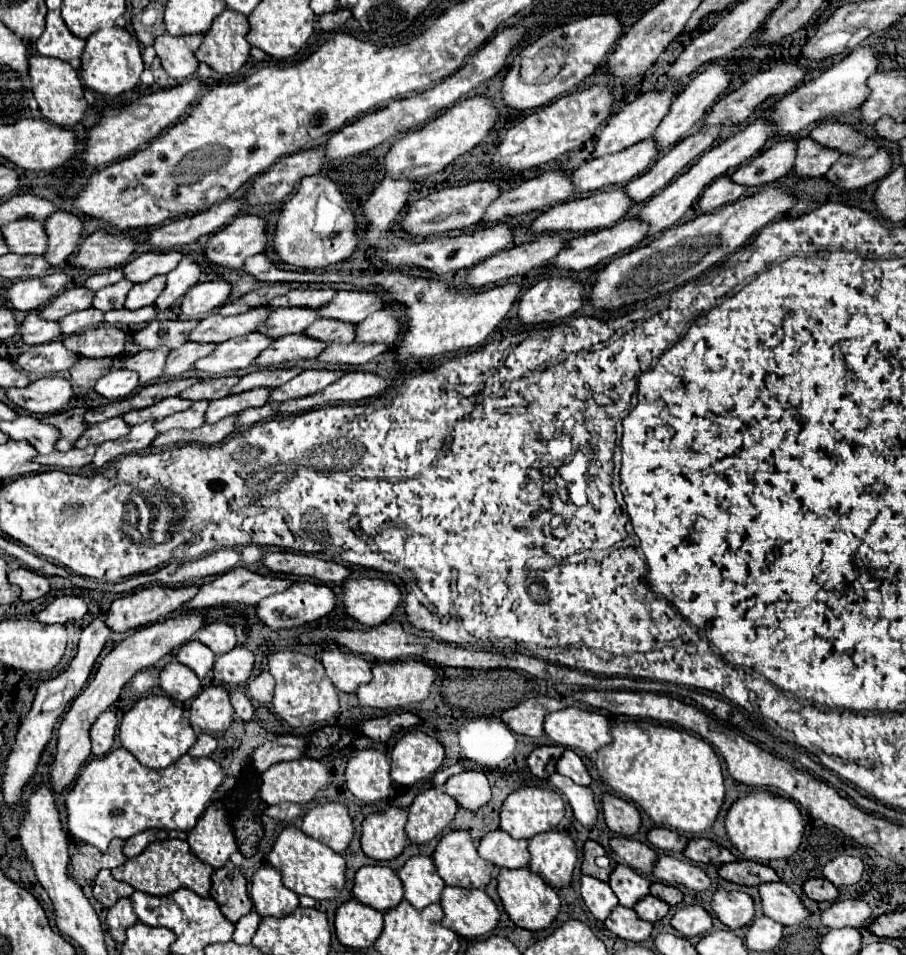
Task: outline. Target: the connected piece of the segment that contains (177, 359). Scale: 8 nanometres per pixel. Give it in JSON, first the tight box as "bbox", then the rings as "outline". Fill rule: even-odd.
{"bbox":[164,342,216,378],"outline":[[[186,342],[176,350],[170,350],[168,358],[166,358],[166,366],[164,366],[164,378],[178,378],[182,376],[186,370],[190,370],[194,366],[194,362],[198,358],[204,358],[206,354],[210,354],[210,350],[214,350],[216,344],[210,346],[198,346],[198,342]]]}

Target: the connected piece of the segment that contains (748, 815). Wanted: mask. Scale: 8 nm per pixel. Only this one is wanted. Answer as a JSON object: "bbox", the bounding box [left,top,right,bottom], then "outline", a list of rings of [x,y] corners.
{"bbox":[726,792,804,860],"outline":[[[754,792],[732,804],[726,816],[726,832],[736,850],[748,860],[788,858],[802,842],[804,818],[792,800],[770,792]]]}

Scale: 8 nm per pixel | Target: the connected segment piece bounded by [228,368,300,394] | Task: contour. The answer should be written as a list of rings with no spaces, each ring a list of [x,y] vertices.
[[[254,370],[246,376],[240,378],[240,382],[236,386],[230,388],[228,394],[240,394],[240,392],[248,392],[254,388],[276,388],[282,386],[284,382],[288,382],[290,378],[294,378],[300,370]]]

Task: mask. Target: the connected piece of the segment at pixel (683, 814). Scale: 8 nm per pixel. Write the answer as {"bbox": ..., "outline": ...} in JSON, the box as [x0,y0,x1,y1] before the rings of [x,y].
{"bbox":[596,720,726,834],"outline":[[[630,720],[630,722],[616,724],[612,728],[612,738],[614,742],[610,746],[598,750],[596,768],[602,780],[608,782],[618,796],[642,808],[656,826],[676,830],[676,832],[692,832],[692,834],[702,834],[712,828],[724,804],[726,788],[724,788],[720,758],[716,756],[710,744],[706,744],[700,736],[688,734],[672,726],[652,724],[646,720]]]}

